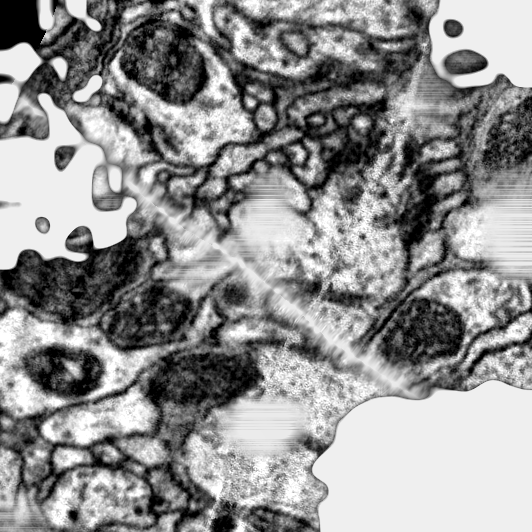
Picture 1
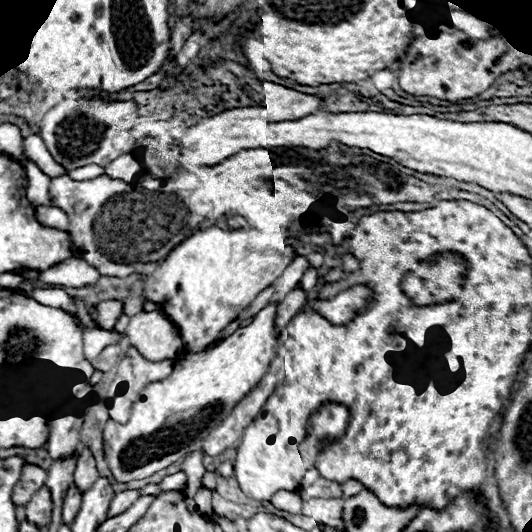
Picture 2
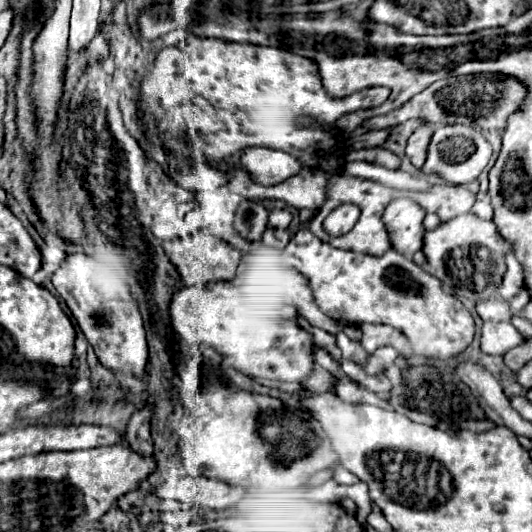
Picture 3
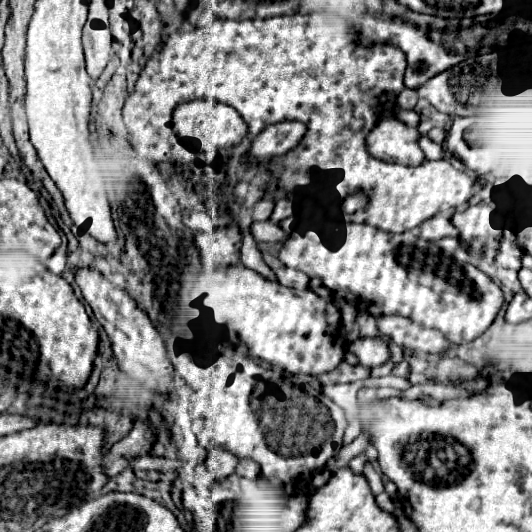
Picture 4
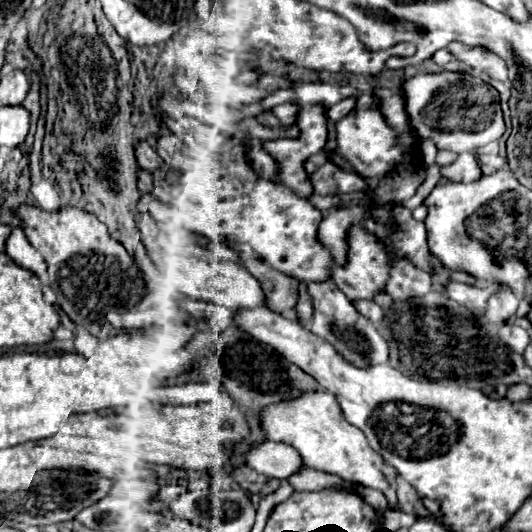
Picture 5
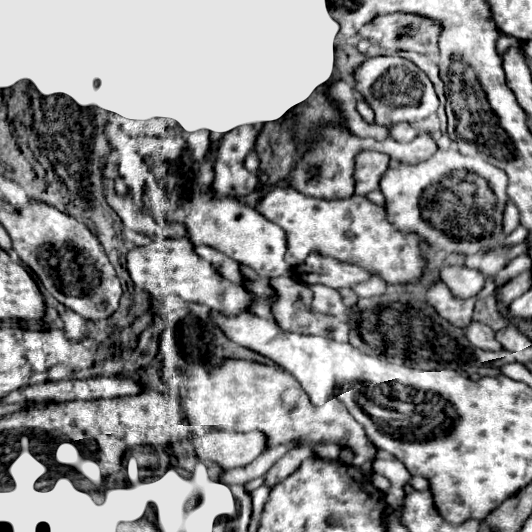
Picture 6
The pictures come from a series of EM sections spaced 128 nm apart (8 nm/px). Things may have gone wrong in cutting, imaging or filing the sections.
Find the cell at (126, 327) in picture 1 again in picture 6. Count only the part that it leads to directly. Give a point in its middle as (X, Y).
(292, 303)

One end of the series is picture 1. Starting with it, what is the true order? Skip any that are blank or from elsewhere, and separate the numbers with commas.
1, 5, 6, 3, 4, 2

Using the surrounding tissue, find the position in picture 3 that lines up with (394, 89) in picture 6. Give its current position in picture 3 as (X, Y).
(443, 148)

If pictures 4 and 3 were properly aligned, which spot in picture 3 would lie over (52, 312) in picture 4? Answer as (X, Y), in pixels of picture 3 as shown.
(41, 325)

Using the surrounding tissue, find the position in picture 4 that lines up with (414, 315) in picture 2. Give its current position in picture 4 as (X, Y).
(254, 126)

